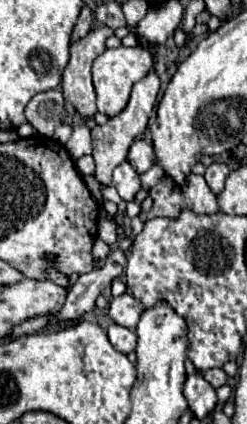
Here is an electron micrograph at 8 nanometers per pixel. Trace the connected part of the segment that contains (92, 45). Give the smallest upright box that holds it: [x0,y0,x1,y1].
[62,27,114,117]

